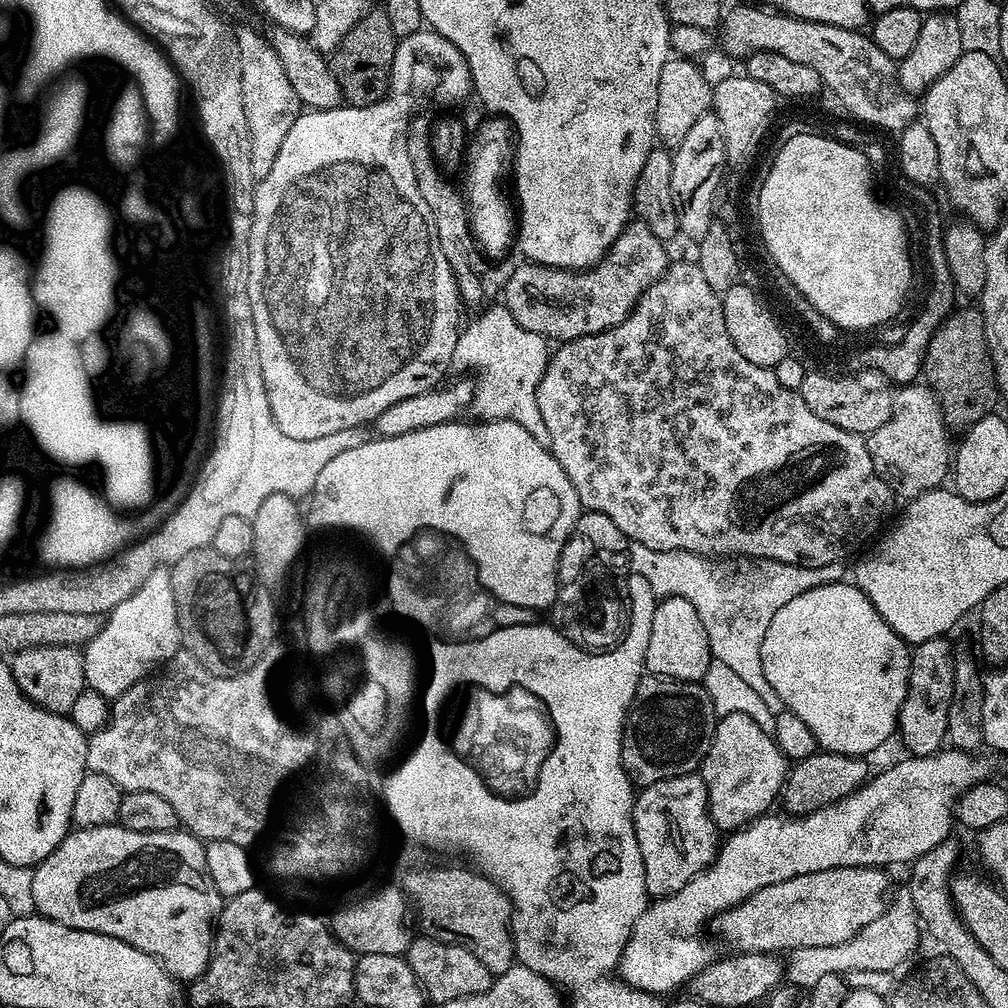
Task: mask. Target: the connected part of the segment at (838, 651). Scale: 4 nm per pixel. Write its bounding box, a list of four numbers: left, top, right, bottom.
[762,582,912,757]

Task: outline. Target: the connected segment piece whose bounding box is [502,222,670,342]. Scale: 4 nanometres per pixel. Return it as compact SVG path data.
M639 222L629 223L600 261L587 270L552 268L523 262L513 267L504 283L502 302L526 330L552 342L577 340L618 326L636 308L642 294L668 268L665 241Z

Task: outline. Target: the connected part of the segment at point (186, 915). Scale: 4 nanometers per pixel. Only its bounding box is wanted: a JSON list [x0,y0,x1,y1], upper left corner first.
[32,823,222,982]

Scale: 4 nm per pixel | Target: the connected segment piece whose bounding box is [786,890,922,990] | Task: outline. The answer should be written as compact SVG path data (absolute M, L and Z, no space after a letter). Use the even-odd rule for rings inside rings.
M907 890L895 893L894 899L885 908L884 913L870 926L866 926L854 938L838 946L818 946L817 948L799 948L791 953L790 963L786 968L786 980L789 984L799 984L808 990L822 974L849 974L848 972L892 972L916 947L922 936L922 921L916 912L912 894Z

